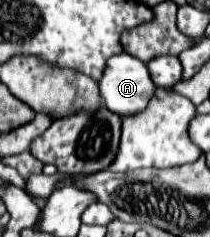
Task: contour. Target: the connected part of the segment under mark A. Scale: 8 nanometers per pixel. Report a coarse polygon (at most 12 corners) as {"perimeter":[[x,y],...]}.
{"perimeter":[[109,57],[97,85],[121,117],[143,111],[155,93],[147,65]]}

